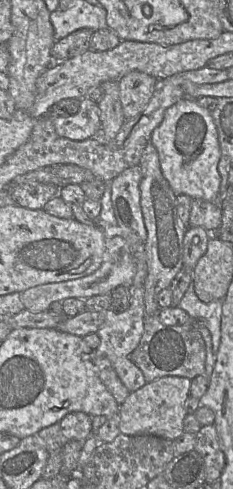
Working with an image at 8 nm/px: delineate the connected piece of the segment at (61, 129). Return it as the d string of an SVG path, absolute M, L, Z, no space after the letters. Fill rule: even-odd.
M83 98L79 111L72 116L52 119L56 133L64 138L83 141L100 134L100 109L96 102Z

